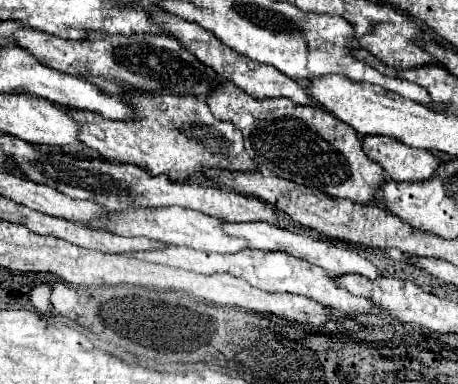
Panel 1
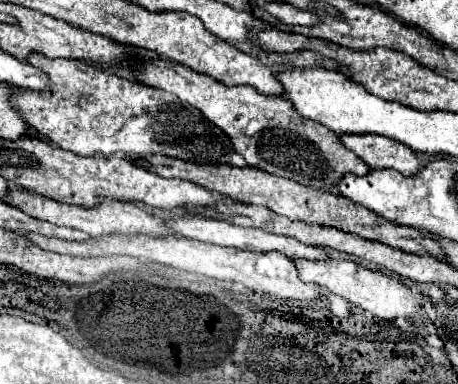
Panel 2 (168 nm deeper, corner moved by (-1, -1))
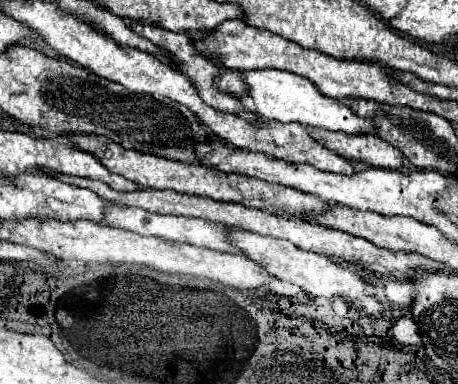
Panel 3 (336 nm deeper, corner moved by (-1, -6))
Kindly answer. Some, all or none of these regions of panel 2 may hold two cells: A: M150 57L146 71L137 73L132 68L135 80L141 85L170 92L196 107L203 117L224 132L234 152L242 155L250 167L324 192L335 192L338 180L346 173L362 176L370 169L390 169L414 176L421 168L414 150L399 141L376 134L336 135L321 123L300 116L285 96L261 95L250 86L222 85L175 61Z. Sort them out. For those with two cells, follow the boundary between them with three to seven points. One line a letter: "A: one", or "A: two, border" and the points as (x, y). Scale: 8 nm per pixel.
A: two, border (339, 136), (338, 139), (341, 144), (357, 154), (370, 168)

